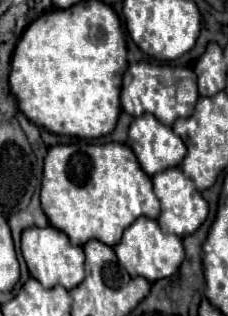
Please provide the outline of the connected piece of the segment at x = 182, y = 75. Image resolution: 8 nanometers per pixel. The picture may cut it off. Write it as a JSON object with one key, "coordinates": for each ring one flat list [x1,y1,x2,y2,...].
{"coordinates":[[135,62,129,66,123,78,121,106,131,116,141,116,145,112,153,114,159,122,171,126,181,116,191,116,195,102,199,100,197,92,197,76,193,76,191,68,173,66,173,64,151,64,151,62]]}

